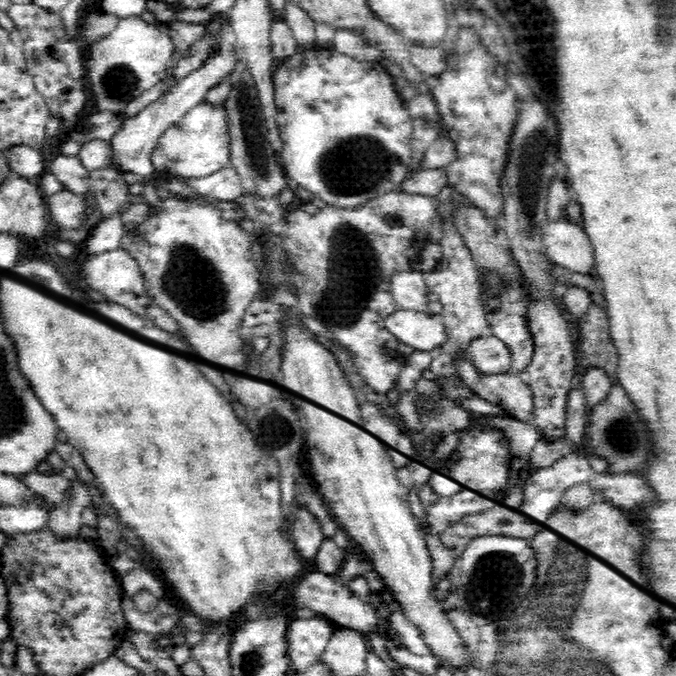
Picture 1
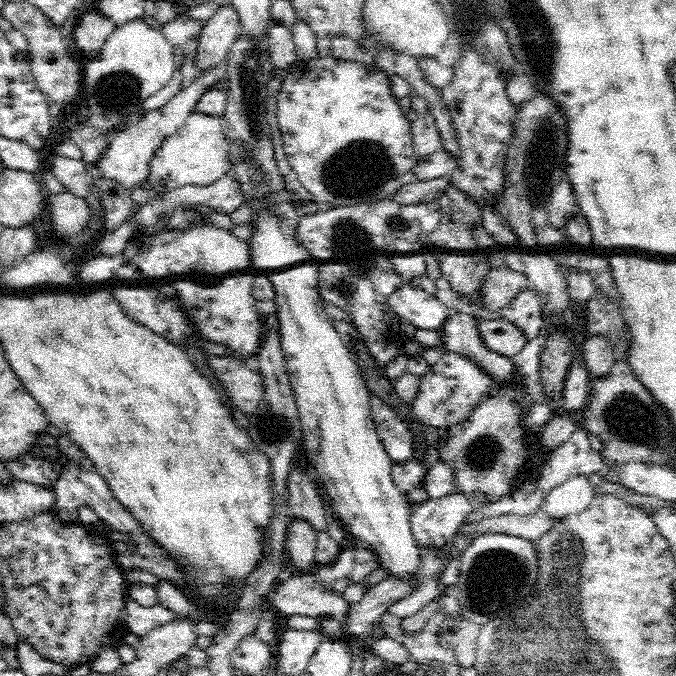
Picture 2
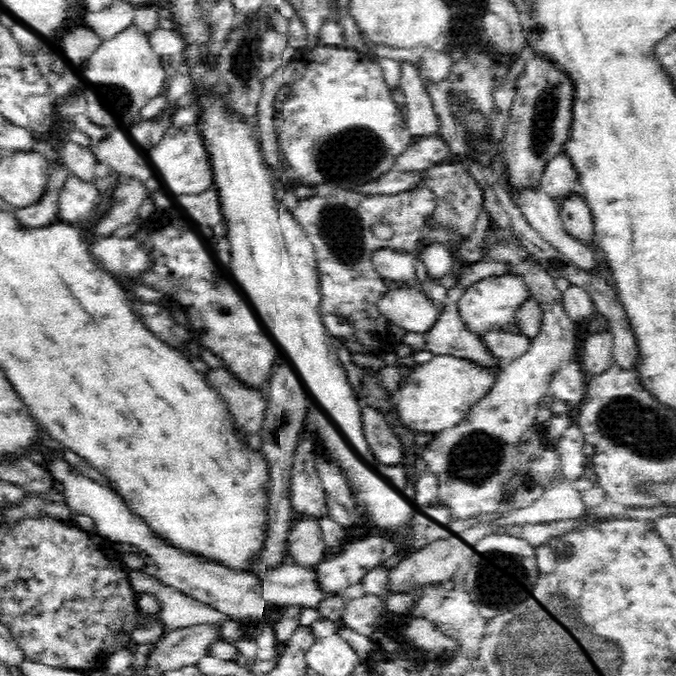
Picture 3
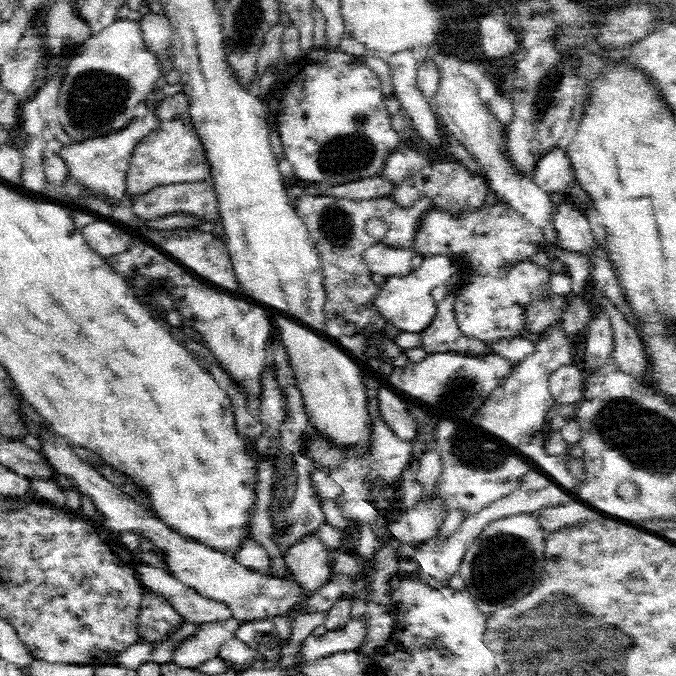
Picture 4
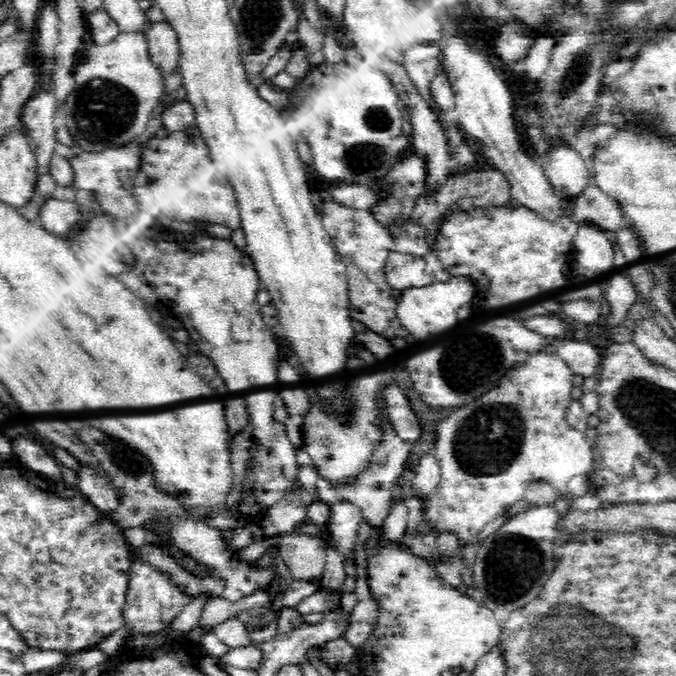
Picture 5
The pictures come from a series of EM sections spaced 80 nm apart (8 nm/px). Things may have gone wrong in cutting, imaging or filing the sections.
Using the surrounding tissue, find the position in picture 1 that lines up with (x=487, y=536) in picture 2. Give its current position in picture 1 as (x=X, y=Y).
(x=490, y=535)

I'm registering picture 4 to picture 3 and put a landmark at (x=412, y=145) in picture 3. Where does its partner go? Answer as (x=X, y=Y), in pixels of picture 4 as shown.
(x=408, y=147)

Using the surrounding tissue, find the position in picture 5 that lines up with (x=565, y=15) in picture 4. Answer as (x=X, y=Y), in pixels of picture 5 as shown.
(x=581, y=21)

